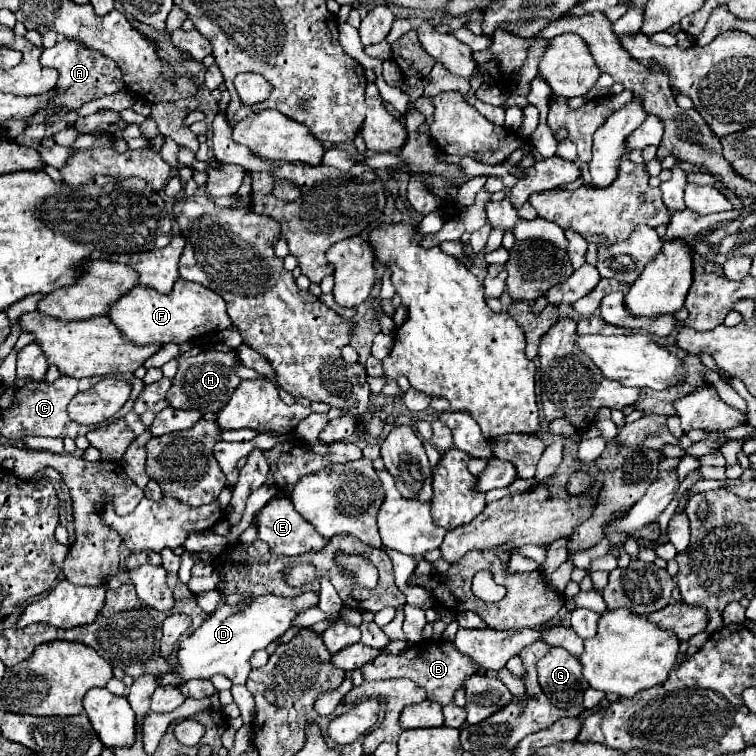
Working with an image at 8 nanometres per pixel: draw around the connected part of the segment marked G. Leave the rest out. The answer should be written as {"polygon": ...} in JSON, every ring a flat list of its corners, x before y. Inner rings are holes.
{"polygon":[[551,646,549,654,545,654,537,662,537,674,539,674,539,686,553,706,571,708,573,704,583,702,583,692,589,688,589,684,585,682,585,678,581,674,581,662,575,656,571,656,565,648]]}

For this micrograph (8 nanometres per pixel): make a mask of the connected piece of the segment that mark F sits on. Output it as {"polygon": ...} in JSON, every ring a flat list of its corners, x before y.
{"polygon":[[183,278,177,280,171,294,159,294,147,286,133,288,129,294,125,294,125,298,113,304,109,318,125,334,125,338,135,344,183,344,197,336,209,334,211,330,221,332,231,326,223,298,205,286,187,282]]}

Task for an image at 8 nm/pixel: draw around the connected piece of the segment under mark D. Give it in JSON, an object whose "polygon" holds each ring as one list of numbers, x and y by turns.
{"polygon":[[303,592,295,598,281,598,281,596,261,596,251,598,247,606,239,612,231,614,231,608,217,608,193,634,179,642,177,650,177,664,173,670,163,672,157,682,161,686,183,686,193,678,211,678,215,674,227,676,233,684,245,684,251,672,251,656,257,650,267,648,275,642,281,634,285,634,299,612,307,608,315,608,319,604,319,592]]}

